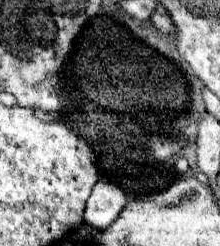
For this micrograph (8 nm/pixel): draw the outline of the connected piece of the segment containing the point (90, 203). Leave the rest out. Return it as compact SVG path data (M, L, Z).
M99 181L93 187L91 197L87 199L83 221L95 229L109 227L119 217L125 205L127 205L127 197L117 185Z

